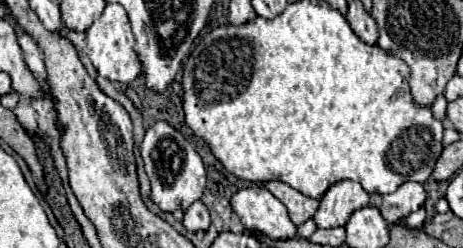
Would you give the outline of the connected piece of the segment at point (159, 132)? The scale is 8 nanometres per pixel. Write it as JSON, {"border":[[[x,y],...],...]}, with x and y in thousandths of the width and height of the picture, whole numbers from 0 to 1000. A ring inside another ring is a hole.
{"border":[[[341,484],[333,508],[315,524],[307,565],[307,645],[315,702],[328,742],[328,806],[354,855],[376,855],[380,839],[402,847],[419,806],[432,806],[445,766],[445,685],[436,637],[419,605],[419,589],[359,484]]]}

